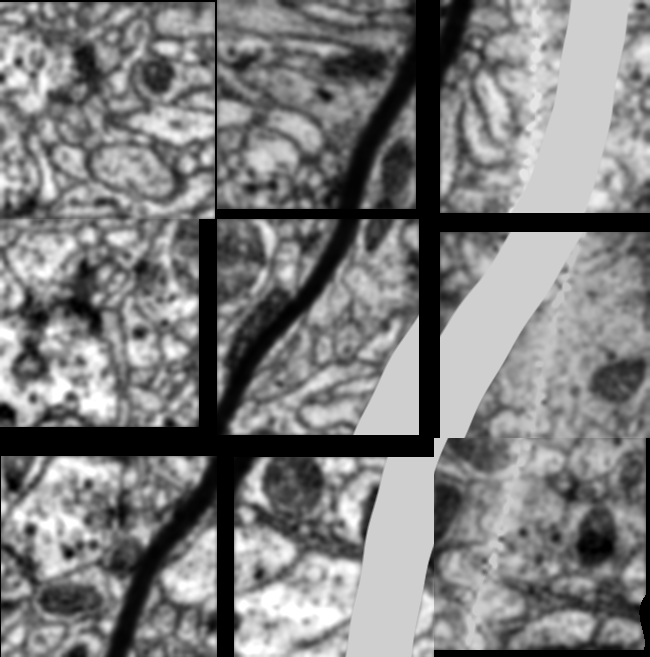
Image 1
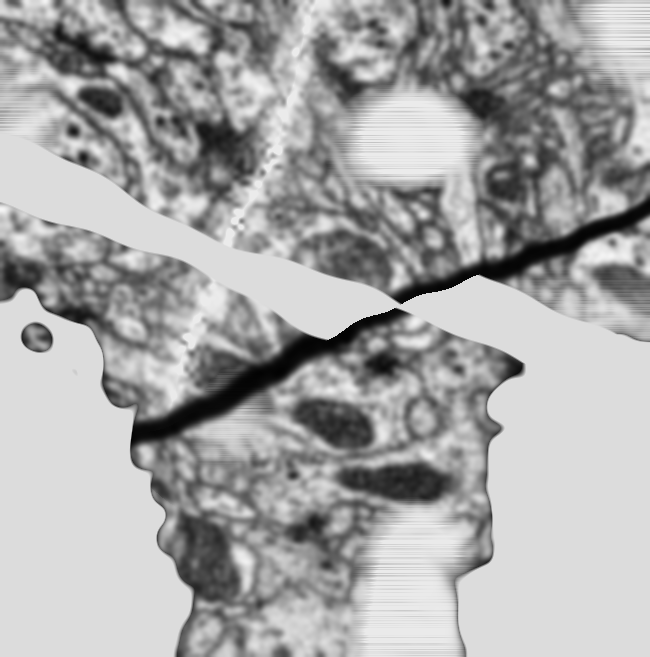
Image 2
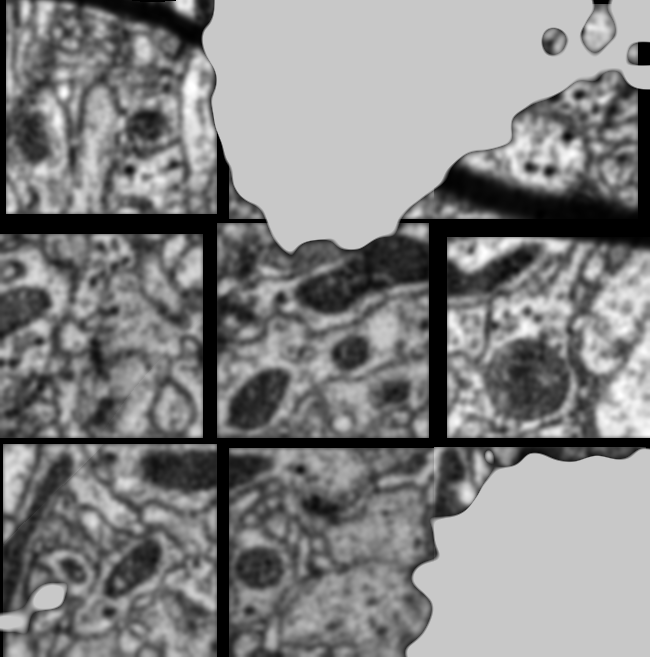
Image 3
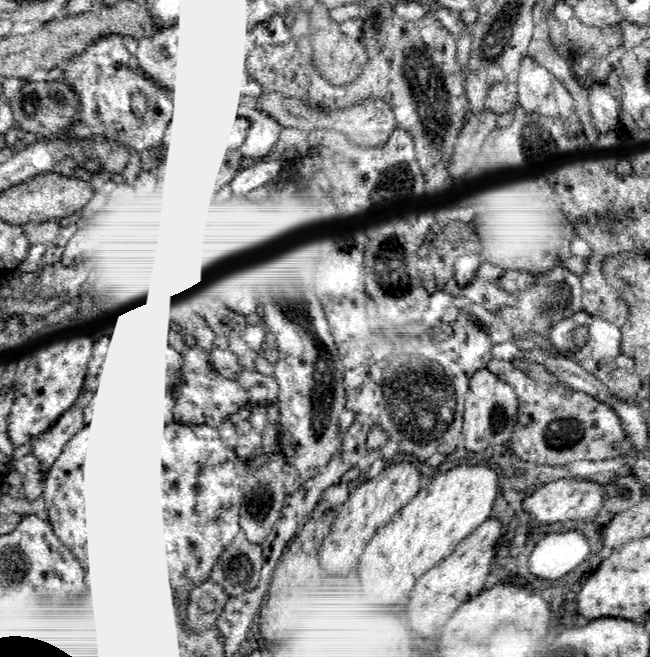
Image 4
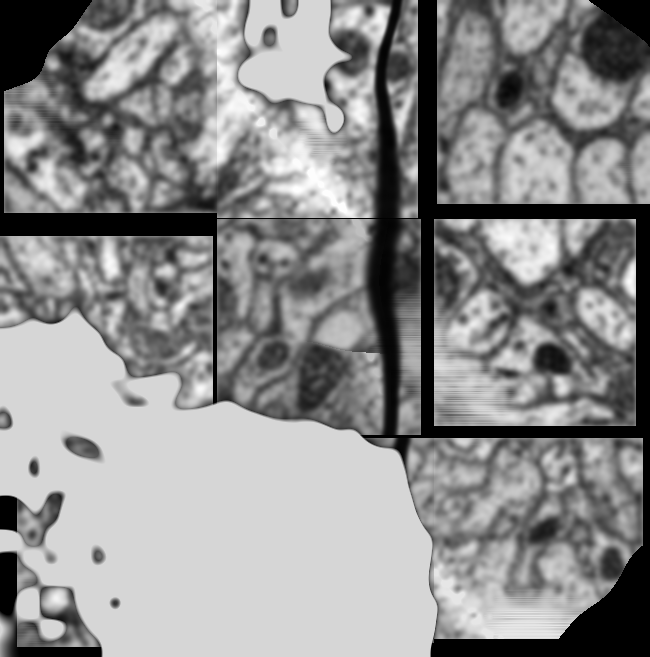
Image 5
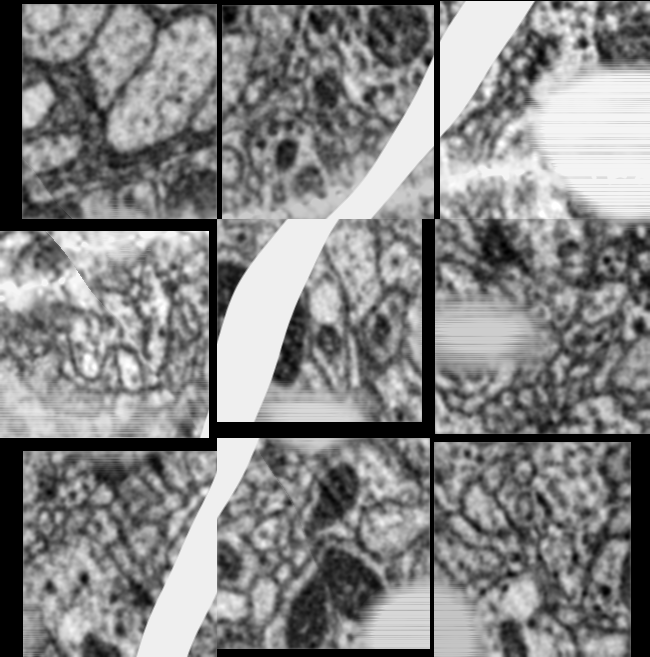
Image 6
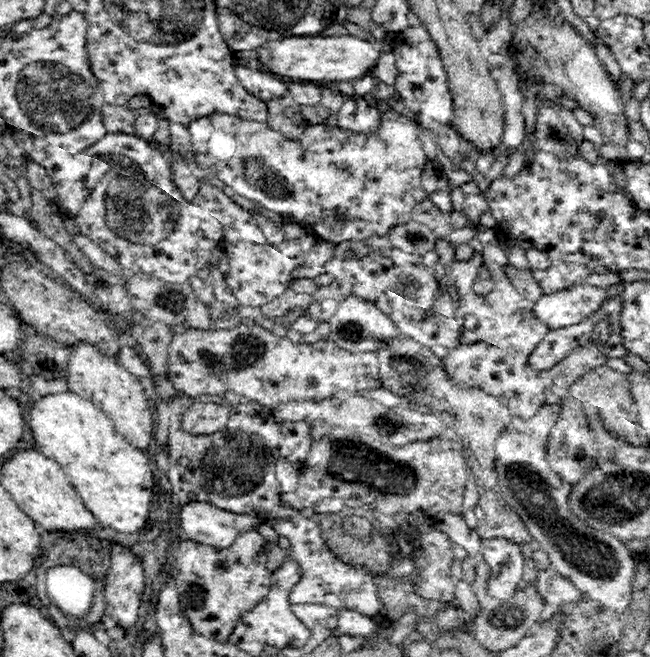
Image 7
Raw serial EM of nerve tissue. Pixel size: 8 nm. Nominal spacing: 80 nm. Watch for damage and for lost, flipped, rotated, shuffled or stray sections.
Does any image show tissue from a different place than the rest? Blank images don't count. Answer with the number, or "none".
none

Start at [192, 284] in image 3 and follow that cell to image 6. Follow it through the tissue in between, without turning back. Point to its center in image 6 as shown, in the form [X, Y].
[483, 511]

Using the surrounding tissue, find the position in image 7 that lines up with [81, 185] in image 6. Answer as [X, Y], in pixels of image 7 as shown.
[169, 572]

